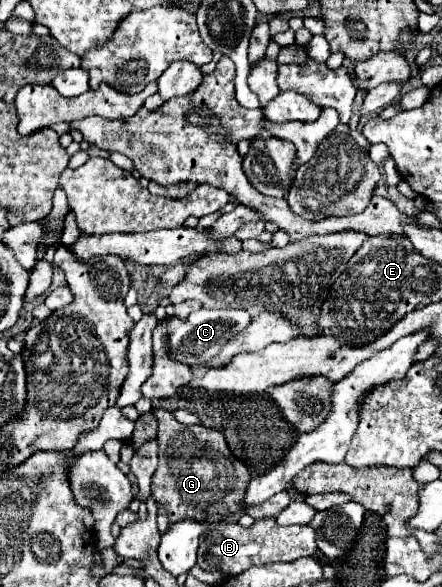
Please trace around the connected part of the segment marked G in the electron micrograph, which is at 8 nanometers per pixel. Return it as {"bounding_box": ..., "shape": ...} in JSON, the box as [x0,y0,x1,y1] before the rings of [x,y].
{"bounding_box":[152,426,250,524],"shape":[[[160,426],[158,434],[158,468],[152,476],[152,496],[156,504],[166,508],[168,524],[180,518],[204,520],[212,514],[224,514],[224,518],[234,518],[240,512],[240,498],[250,482],[248,468],[232,456],[226,448],[222,432],[200,426],[182,426],[180,432],[170,432],[170,428]]]}

